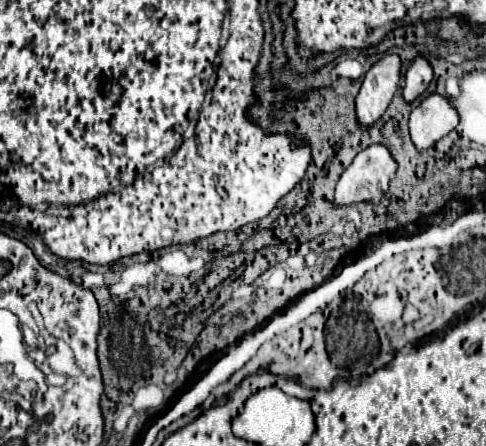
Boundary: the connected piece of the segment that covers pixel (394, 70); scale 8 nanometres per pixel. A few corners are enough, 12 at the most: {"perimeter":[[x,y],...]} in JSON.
{"perimeter":[[386,55],[356,97],[362,127],[376,123],[400,83],[402,61]]}

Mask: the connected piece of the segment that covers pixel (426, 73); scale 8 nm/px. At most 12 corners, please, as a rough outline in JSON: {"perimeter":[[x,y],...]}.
{"perimeter":[[418,55],[404,75],[404,99],[412,103],[432,81],[432,67]]}

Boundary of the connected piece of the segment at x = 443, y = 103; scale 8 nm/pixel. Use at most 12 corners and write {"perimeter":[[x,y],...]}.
{"perimeter":[[432,93],[410,115],[418,149],[458,125],[446,95]]}

